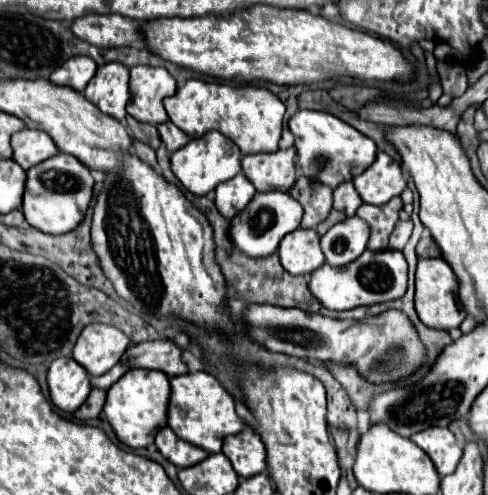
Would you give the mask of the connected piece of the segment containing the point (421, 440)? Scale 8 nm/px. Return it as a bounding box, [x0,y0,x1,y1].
[411,428,463,476]

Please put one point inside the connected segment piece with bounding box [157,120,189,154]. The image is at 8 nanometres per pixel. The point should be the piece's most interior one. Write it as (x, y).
(173, 138)

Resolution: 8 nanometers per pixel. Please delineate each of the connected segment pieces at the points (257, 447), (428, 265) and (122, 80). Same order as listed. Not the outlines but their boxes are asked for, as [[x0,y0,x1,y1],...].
[[223,428,265,478],[415,258,467,330],[85,62,129,120]]

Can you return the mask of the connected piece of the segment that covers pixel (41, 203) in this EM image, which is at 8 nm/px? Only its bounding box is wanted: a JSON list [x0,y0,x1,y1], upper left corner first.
[23,154,93,234]

